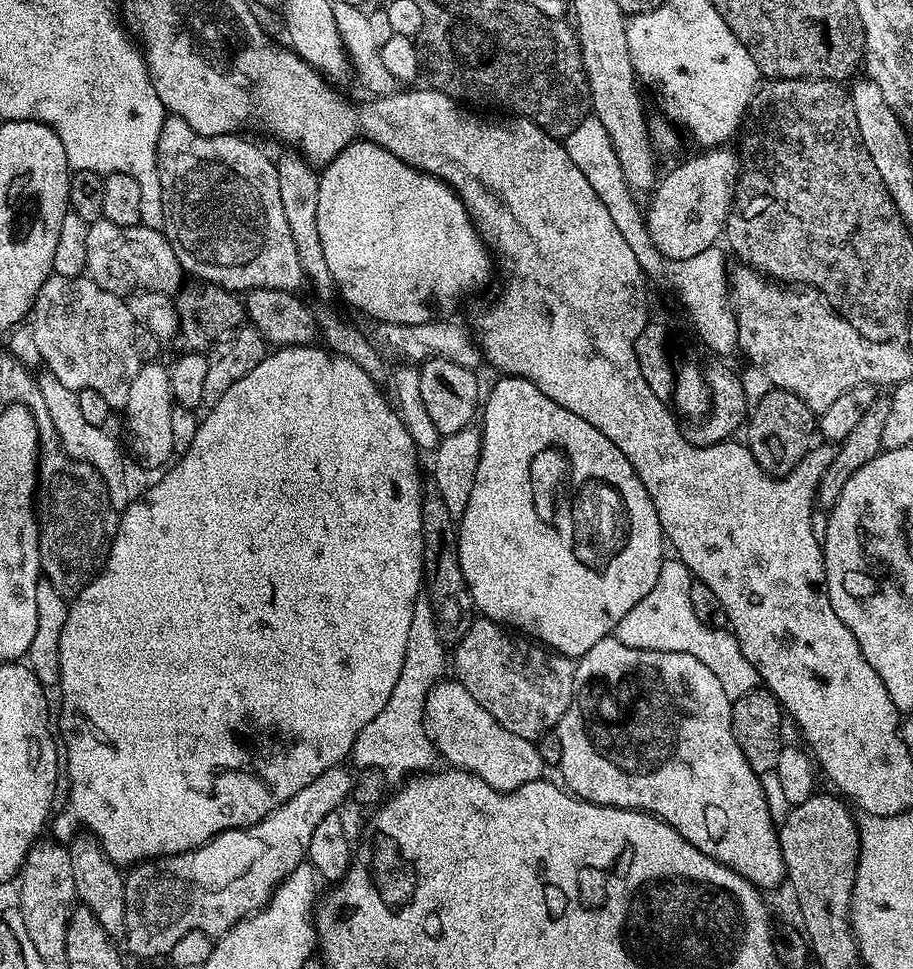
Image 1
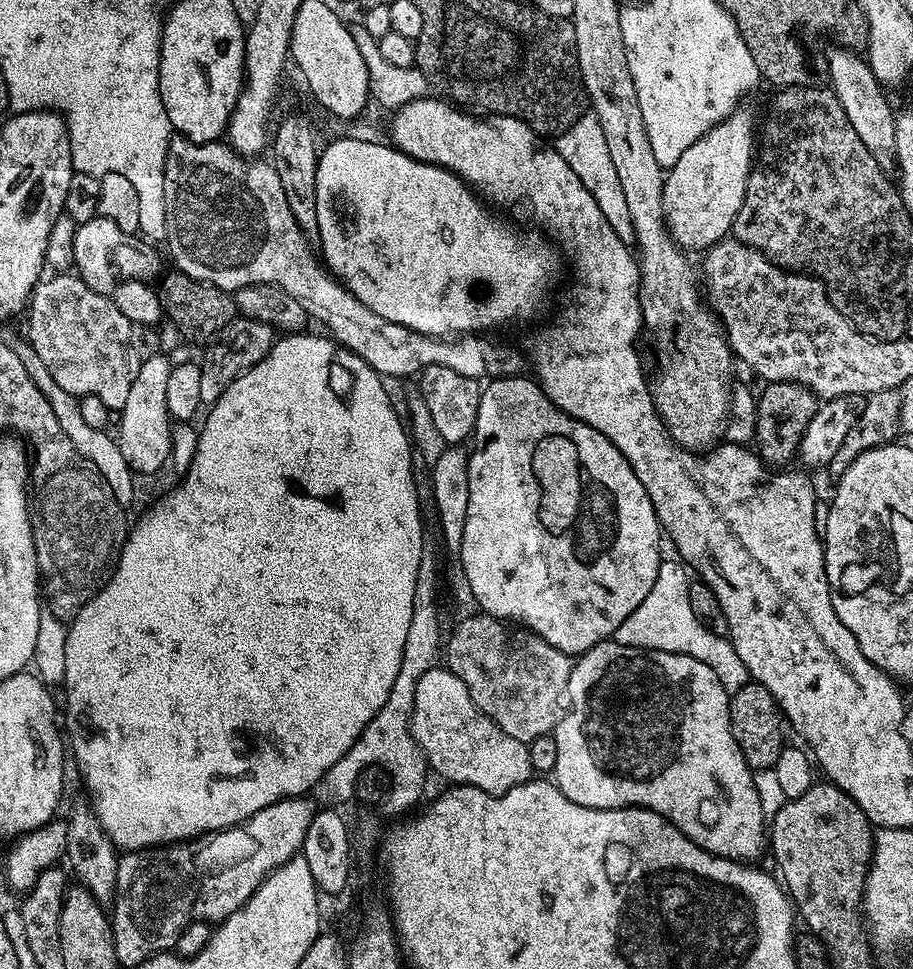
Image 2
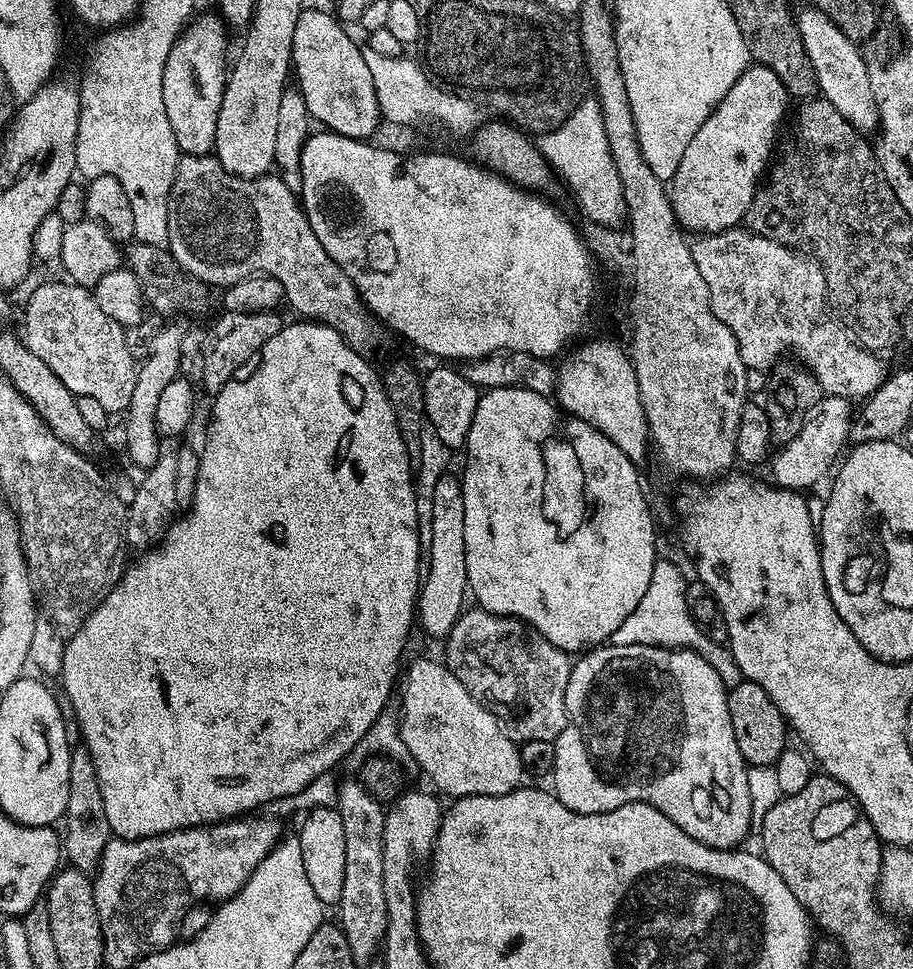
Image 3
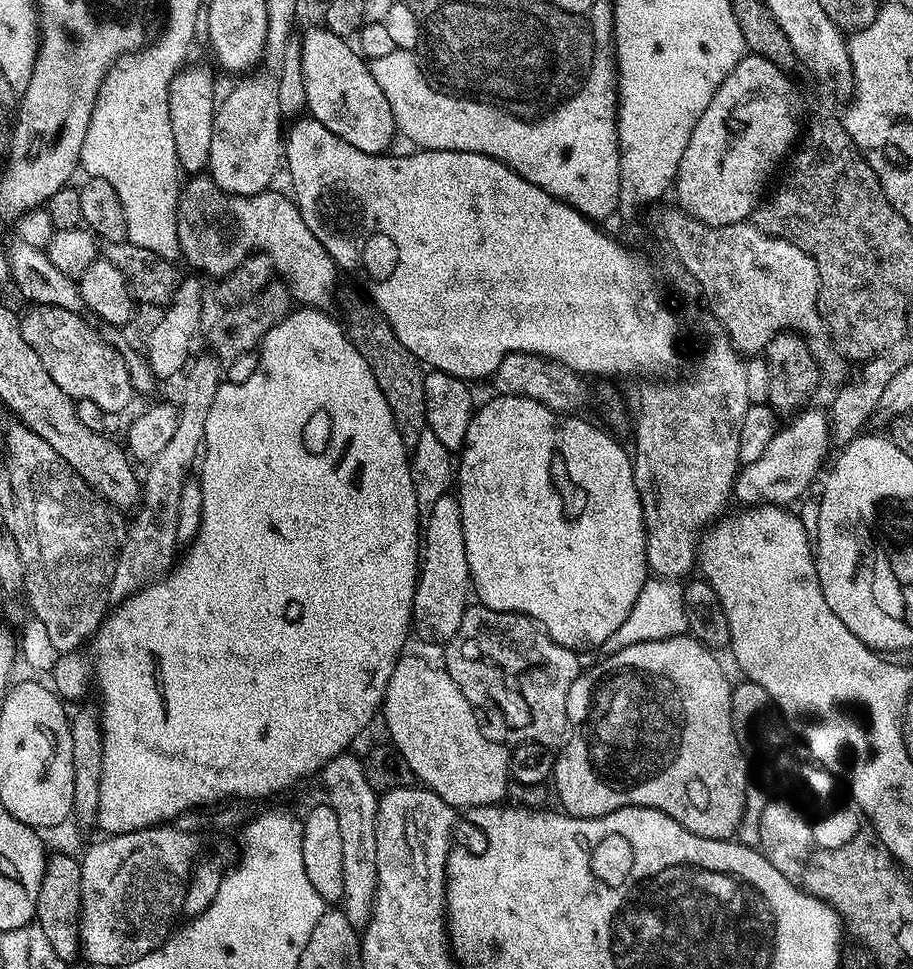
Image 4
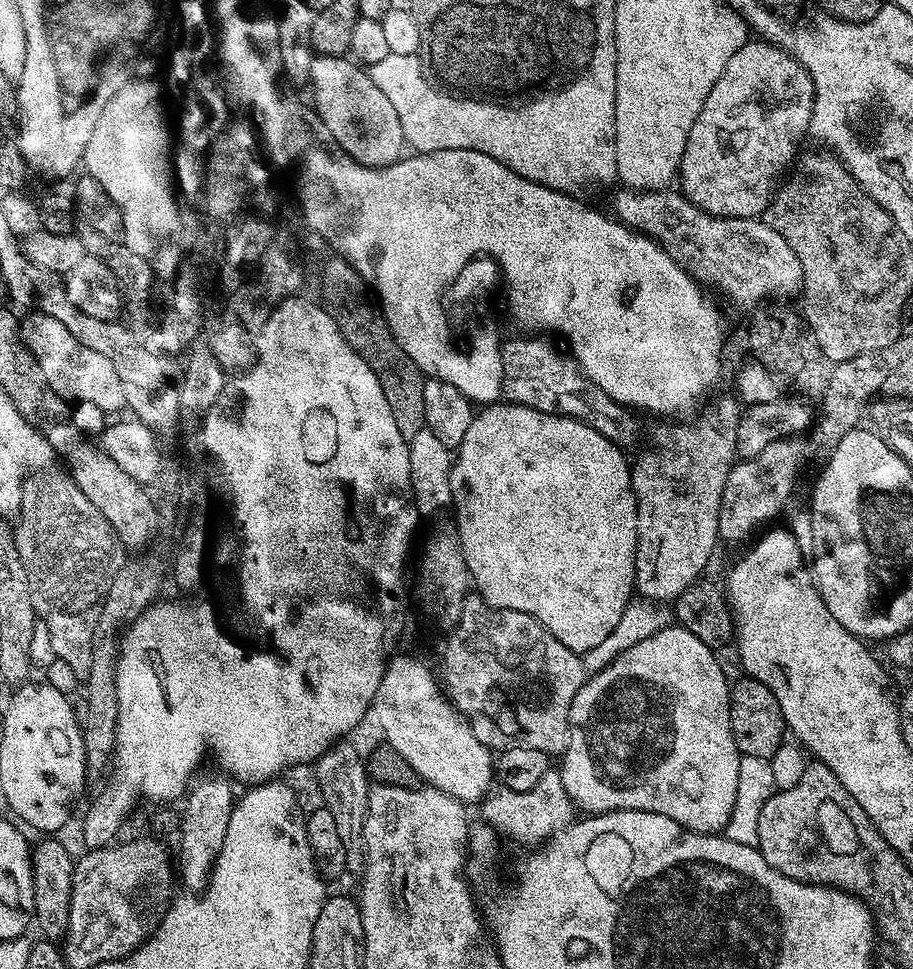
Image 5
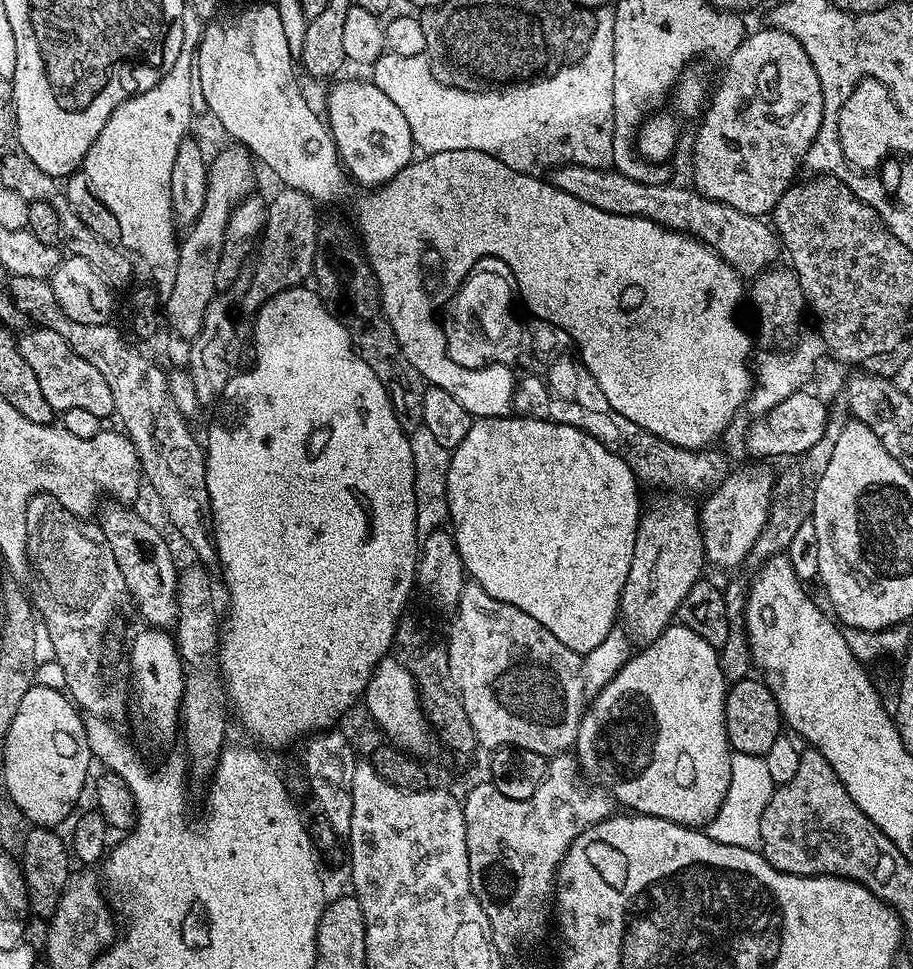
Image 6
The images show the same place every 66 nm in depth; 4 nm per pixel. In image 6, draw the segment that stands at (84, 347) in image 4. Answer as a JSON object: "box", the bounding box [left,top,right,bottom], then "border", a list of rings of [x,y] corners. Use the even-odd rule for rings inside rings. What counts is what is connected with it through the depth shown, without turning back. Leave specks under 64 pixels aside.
{"box":[17,326,115,420],"border":[[[36,326],[34,330],[25,331],[17,344],[27,365],[34,370],[38,386],[42,389],[43,397],[49,402],[53,411],[63,412],[66,409],[84,409],[101,420],[115,413],[113,395],[102,372],[95,369],[90,362],[75,354],[66,340],[60,334],[47,326]]]}

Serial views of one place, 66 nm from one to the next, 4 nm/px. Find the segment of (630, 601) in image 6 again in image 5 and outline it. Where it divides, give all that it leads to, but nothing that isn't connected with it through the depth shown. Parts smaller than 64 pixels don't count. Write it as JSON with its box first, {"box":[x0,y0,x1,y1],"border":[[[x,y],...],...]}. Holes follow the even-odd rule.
{"box":[631,395,742,602],"border":[[[735,395],[720,396],[712,405],[709,403],[695,418],[687,422],[660,422],[656,428],[656,448],[641,454],[631,465],[632,493],[636,496],[636,586],[635,591],[640,592],[648,602],[675,602],[690,585],[705,575],[704,567],[712,560],[712,551],[716,548],[719,537],[719,508],[723,498],[723,487],[726,486],[727,475],[736,464],[736,439],[738,438],[738,422],[742,405]]]}

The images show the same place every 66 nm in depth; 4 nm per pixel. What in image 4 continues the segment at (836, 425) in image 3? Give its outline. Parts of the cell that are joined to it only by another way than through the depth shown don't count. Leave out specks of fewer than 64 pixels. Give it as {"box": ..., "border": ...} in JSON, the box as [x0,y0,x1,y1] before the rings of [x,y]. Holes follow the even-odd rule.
{"box":[733,410,831,506],"border":[[[822,410],[801,411],[791,419],[790,426],[784,425],[777,429],[774,438],[770,440],[766,449],[752,463],[743,465],[736,476],[736,483],[733,485],[735,499],[740,500],[744,506],[759,506],[762,504],[778,504],[786,506],[798,499],[815,480],[828,452],[831,449],[831,421],[827,413]]]}

